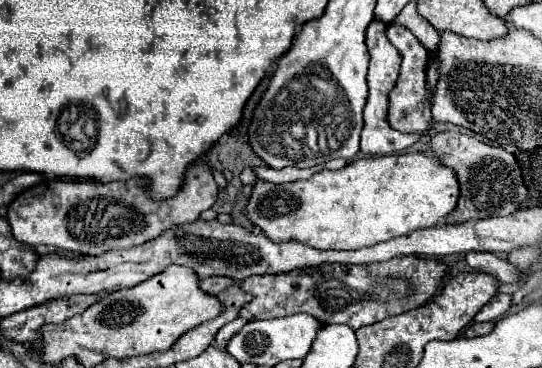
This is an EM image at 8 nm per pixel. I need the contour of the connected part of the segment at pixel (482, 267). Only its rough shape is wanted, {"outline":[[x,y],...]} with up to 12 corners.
{"outline":[[482,251],[466,253],[472,269],[496,275],[502,283],[520,279],[508,261]]}

